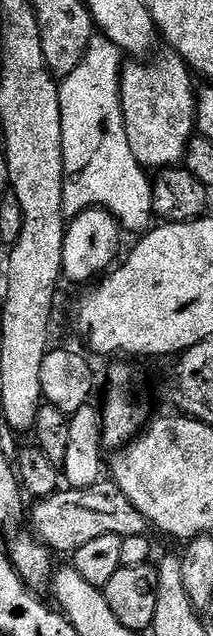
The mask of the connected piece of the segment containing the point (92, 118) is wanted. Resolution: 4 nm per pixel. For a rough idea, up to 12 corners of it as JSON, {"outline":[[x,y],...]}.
{"outline":[[95,34],[59,83],[64,210],[145,234],[154,189],[120,102],[123,52]]}

